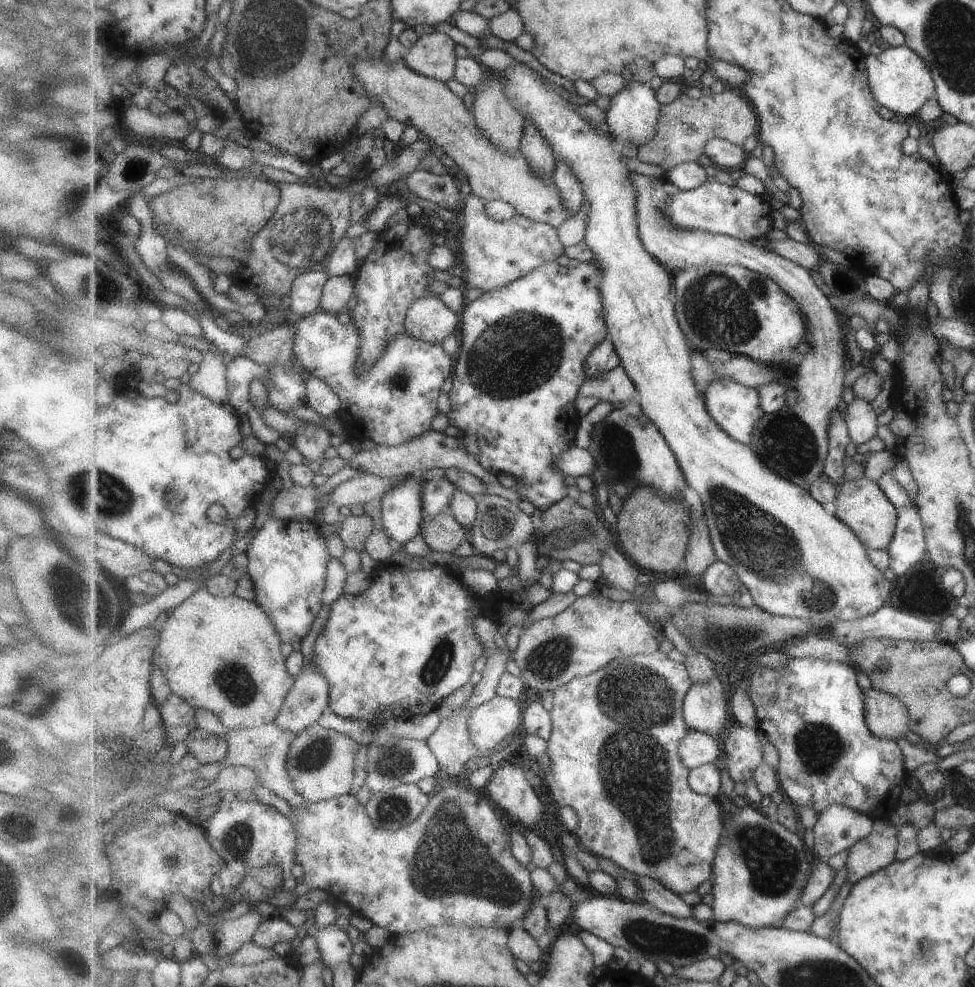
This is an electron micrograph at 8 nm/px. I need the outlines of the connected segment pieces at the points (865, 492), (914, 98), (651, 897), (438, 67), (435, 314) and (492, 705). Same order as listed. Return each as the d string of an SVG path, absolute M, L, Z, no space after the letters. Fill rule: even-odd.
M867 477L844 480L831 509L837 518L857 534L869 550L888 550L895 534L898 508L889 502L889 498L877 482Z
M907 45L887 48L878 55L867 56L866 69L873 96L880 106L903 115L908 121L915 120L919 110L937 94L934 76L925 58Z
M638 876L638 881L635 882L640 886L640 898L643 902L651 903L660 911L682 919L693 917L693 907L657 879Z
M433 30L420 36L404 53L404 63L411 70L445 82L456 69L457 43L447 33Z
M433 295L415 301L409 307L405 320L410 335L441 344L451 334L458 335L462 315L460 312L453 312L438 296Z
M495 695L472 710L468 720L470 741L478 749L493 750L522 726L524 710L519 699Z

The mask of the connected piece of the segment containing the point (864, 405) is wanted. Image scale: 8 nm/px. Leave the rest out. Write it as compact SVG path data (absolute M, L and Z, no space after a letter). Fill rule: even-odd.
M854 397L846 406L846 421L852 442L863 444L877 434L877 412L871 399Z

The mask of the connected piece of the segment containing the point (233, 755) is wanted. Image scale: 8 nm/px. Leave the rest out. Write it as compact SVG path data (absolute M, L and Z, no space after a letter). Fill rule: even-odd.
M267 723L248 729L223 727L223 735L229 745L229 754L220 762L221 767L229 765L243 765L258 772L260 779L273 793L289 802L289 806L296 807L305 801L301 793L293 788L287 767L286 756L289 746L297 734L291 731L282 731L275 723Z

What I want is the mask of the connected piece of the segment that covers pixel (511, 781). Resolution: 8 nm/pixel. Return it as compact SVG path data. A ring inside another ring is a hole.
M502 763L491 776L484 791L500 809L521 821L523 827L539 824L545 806L537 798L535 788L527 780L525 770L511 763Z

